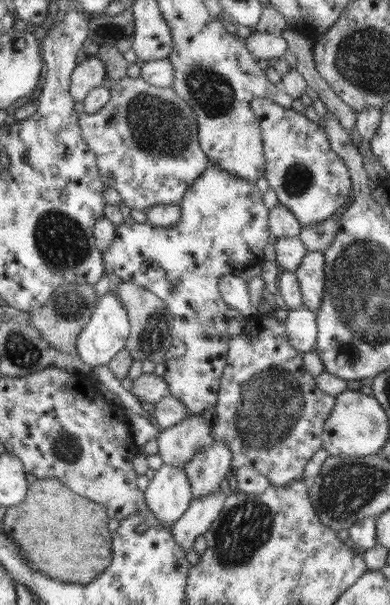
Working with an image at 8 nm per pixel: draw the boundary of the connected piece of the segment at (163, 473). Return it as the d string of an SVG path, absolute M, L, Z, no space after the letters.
M163 463L155 472L153 479L149 481L147 490L144 492L147 510L152 512L154 519L172 525L189 508L193 500L191 489L191 483L183 469Z

